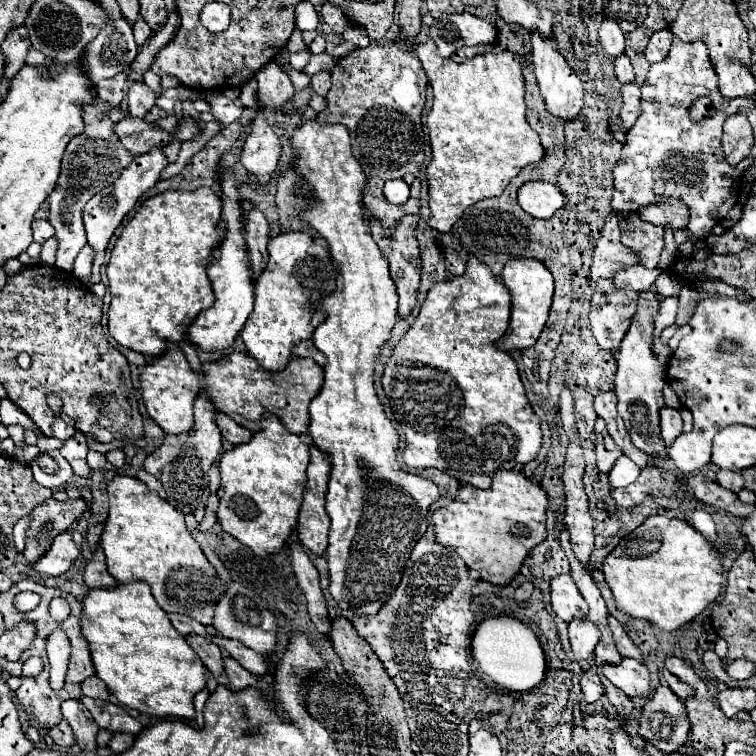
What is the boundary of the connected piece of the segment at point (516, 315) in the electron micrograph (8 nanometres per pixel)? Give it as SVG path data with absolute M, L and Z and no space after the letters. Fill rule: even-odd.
M512 259L504 265L502 283L508 287L508 291L512 295L512 313L510 313L508 331L504 333L504 337L500 341L494 343L494 347L500 351L528 349L538 341L538 337L548 321L548 311L550 311L552 293L554 293L552 273L538 259Z

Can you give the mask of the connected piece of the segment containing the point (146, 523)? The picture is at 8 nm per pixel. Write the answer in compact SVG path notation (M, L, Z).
M136 477L112 479L108 483L108 495L110 513L100 540L108 572L118 583L146 581L156 603L166 613L182 613L194 617L202 625L210 625L214 615L212 603L226 587L220 583L214 567L186 529L184 513L158 493L150 491L146 483Z

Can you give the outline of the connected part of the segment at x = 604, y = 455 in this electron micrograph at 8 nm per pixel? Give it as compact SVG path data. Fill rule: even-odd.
M598 417L596 421L596 427L594 427L594 435L596 435L596 441L594 441L594 447L596 447L596 459L598 459L598 469L602 473L608 473L614 459L622 455L620 447L616 447L614 439L608 435L608 429L604 425L604 419Z

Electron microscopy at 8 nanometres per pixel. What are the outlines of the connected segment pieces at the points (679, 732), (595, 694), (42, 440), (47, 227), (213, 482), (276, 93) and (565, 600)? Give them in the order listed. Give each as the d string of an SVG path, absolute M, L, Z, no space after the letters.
M658 685L654 695L644 703L638 735L648 743L672 741L672 751L688 741L690 721L684 703L668 685Z
M590 667L588 671L582 673L580 677L580 687L582 687L582 693L584 693L584 699L588 703L594 703L596 699L600 699L600 695L604 693L604 687L602 687L602 681L596 673L596 667Z
M38 437L38 449L40 449L40 453L48 453L52 449L60 449L63 443L63 441L52 437Z
M40 219L32 223L32 231L34 231L34 241L36 243L44 243L46 239L50 239L54 235L54 227L50 225L48 219Z
M218 457L214 461L210 471L208 472L208 476L209 476L209 485L208 485L208 487L211 491L211 493L216 493L216 491L220 487L220 474L219 474L219 469L218 469L219 460L220 460L220 458Z
M276 61L268 63L256 73L258 81L258 101L266 107L280 107L294 95L290 77L278 67Z
M568 573L550 579L550 595L554 613L564 621L572 621L574 617L584 617L588 611L584 597L580 595L576 583Z

